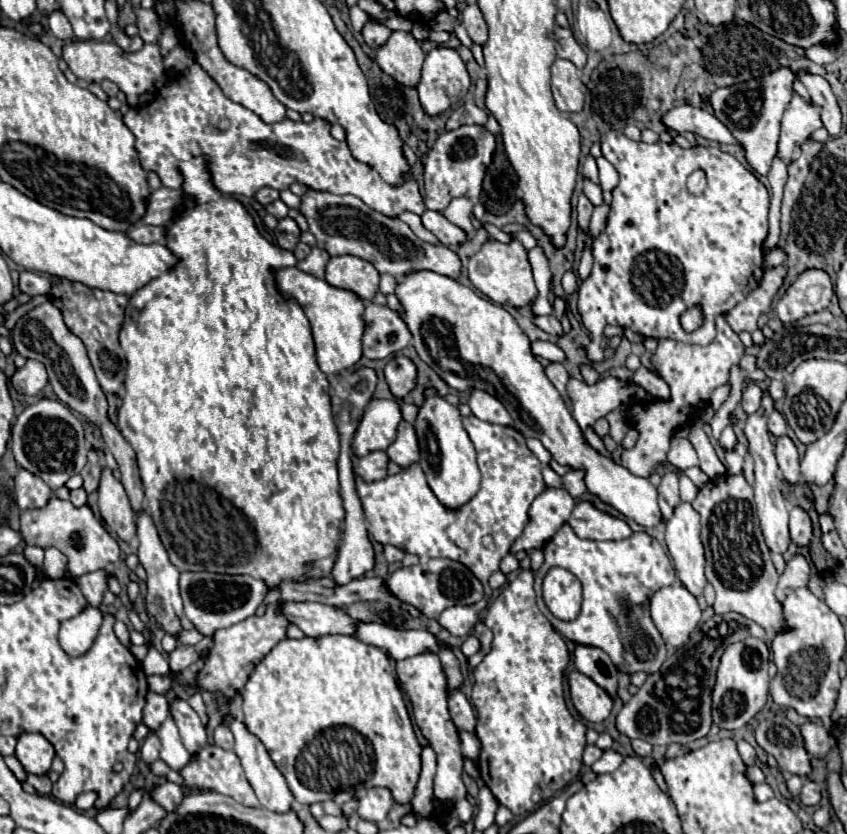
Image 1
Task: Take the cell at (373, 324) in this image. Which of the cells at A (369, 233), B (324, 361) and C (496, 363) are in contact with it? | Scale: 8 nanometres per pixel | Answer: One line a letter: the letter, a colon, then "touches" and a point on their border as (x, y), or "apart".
A: apart
B: touches (364, 321)
C: touches (407, 326)

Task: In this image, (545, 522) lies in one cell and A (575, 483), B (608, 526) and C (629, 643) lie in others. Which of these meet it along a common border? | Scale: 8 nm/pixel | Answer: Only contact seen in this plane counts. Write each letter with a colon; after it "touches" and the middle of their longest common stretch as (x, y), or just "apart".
A: touches (568, 492)
B: touches (571, 512)
C: touches (555, 533)

